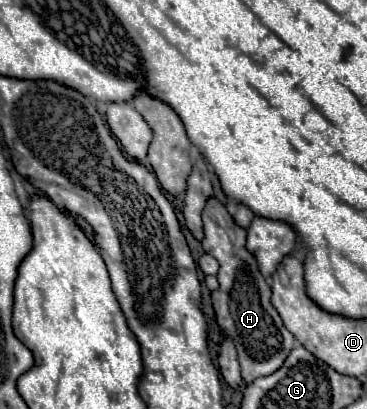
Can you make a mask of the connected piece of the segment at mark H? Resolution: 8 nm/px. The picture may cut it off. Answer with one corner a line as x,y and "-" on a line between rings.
211,198
203,210
203,224
203,250
205,254
211,254
221,266
217,274
219,290
211,292
217,324
219,330
233,340
237,348
237,360
241,366
243,382
251,384
253,380
269,376
277,372
277,368
281,368
285,356
289,356
291,348
295,346
295,338
283,326
277,310
271,304
271,288
269,282
261,276
255,256
245,248
247,232
233,222
225,206
215,198

